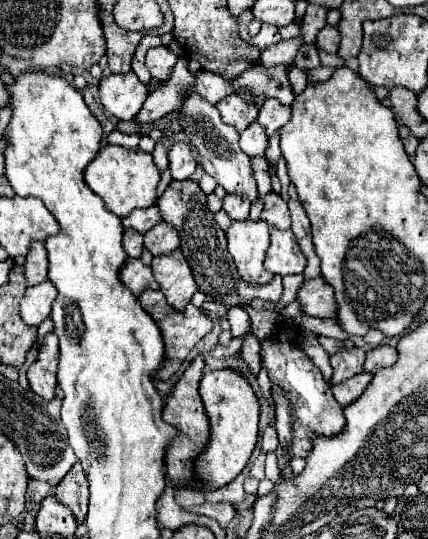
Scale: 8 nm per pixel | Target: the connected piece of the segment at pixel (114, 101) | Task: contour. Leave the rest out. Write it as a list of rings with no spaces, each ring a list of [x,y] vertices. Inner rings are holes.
[[[133,72],[111,74],[99,82],[99,98],[117,120],[135,120],[147,94],[147,86]]]

